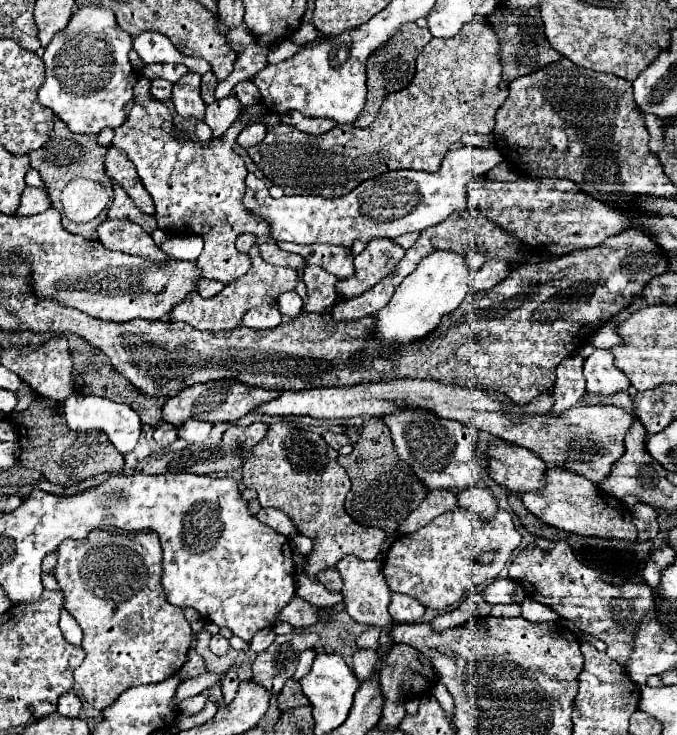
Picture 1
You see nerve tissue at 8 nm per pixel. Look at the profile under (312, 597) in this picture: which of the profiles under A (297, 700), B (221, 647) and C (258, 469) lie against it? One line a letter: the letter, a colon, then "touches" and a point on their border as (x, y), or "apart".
A: apart
B: apart
C: touches (310, 578)

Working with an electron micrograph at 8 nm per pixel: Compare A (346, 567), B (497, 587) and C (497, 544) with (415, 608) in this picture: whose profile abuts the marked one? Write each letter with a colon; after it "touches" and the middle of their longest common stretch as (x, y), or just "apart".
A: touches (388, 608)
B: apart
C: touches (411, 596)

